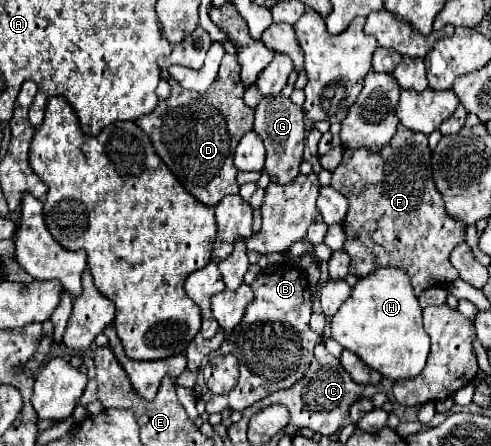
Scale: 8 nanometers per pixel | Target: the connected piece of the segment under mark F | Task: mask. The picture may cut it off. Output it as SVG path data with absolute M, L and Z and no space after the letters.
M398 126L396 136L382 150L376 152L368 148L344 150L340 166L332 172L332 188L344 194L350 202L342 228L346 232L344 250L352 260L350 272L354 276L362 278L370 270L376 270L380 266L398 266L408 272L416 296L420 296L426 288L432 288L436 284L452 284L458 278L458 272L450 264L448 256L456 244L464 242L466 224L458 222L454 216L446 212L444 200L432 182L430 148L426 134Z

